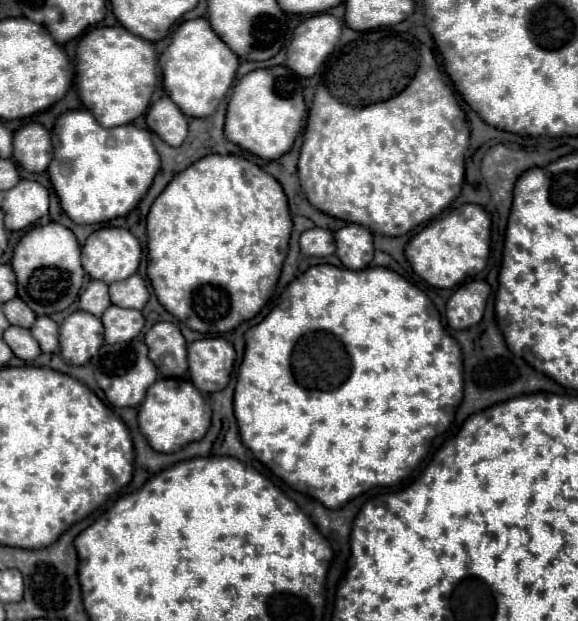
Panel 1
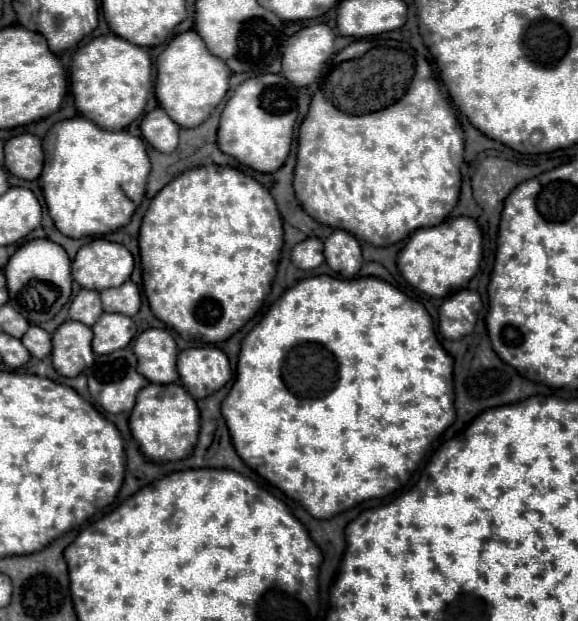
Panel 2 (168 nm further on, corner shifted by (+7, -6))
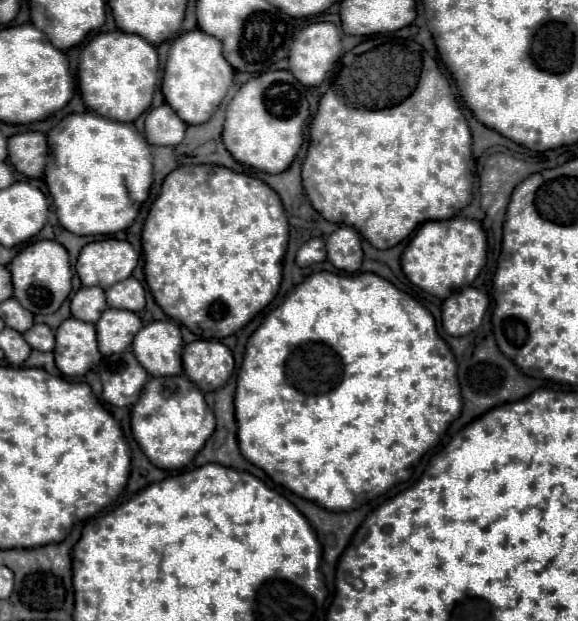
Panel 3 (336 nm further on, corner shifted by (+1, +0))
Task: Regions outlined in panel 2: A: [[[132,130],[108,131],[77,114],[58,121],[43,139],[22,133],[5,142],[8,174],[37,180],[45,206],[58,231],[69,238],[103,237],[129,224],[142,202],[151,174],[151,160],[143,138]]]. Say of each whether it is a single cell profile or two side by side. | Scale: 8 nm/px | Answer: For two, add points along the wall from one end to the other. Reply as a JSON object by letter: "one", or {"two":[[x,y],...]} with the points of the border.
{"A":{"two":[[41,139],[43,164],[37,179]]}}

